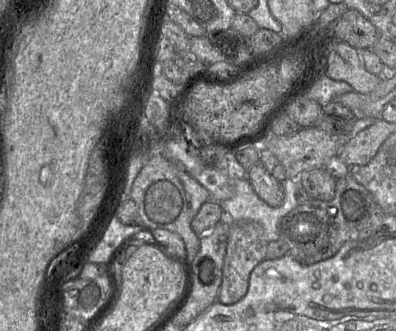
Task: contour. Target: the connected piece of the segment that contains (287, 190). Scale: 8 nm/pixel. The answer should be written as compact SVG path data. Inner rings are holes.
M247 178L234 180L235 196L220 203L225 218L229 222L240 220L253 220L259 222L265 231L267 241L279 239L279 223L281 219L298 206L296 193L298 180L286 178L282 183L284 187L284 200L278 207L272 207L263 201L253 189Z

